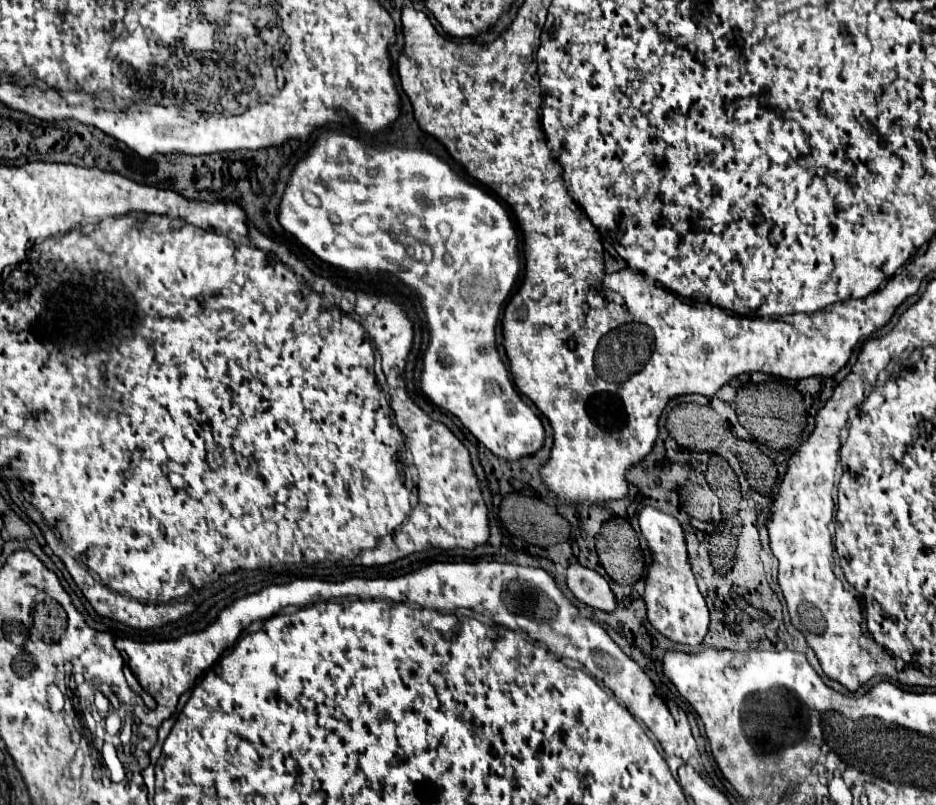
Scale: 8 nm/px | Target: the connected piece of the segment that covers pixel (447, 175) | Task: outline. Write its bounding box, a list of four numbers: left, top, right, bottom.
[279,131,545,461]

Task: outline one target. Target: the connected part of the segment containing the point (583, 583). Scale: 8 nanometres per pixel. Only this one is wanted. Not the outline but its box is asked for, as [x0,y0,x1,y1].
[567,565,617,613]

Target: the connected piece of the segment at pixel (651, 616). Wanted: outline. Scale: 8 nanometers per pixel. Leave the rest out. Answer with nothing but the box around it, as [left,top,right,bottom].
[639,507,709,647]

